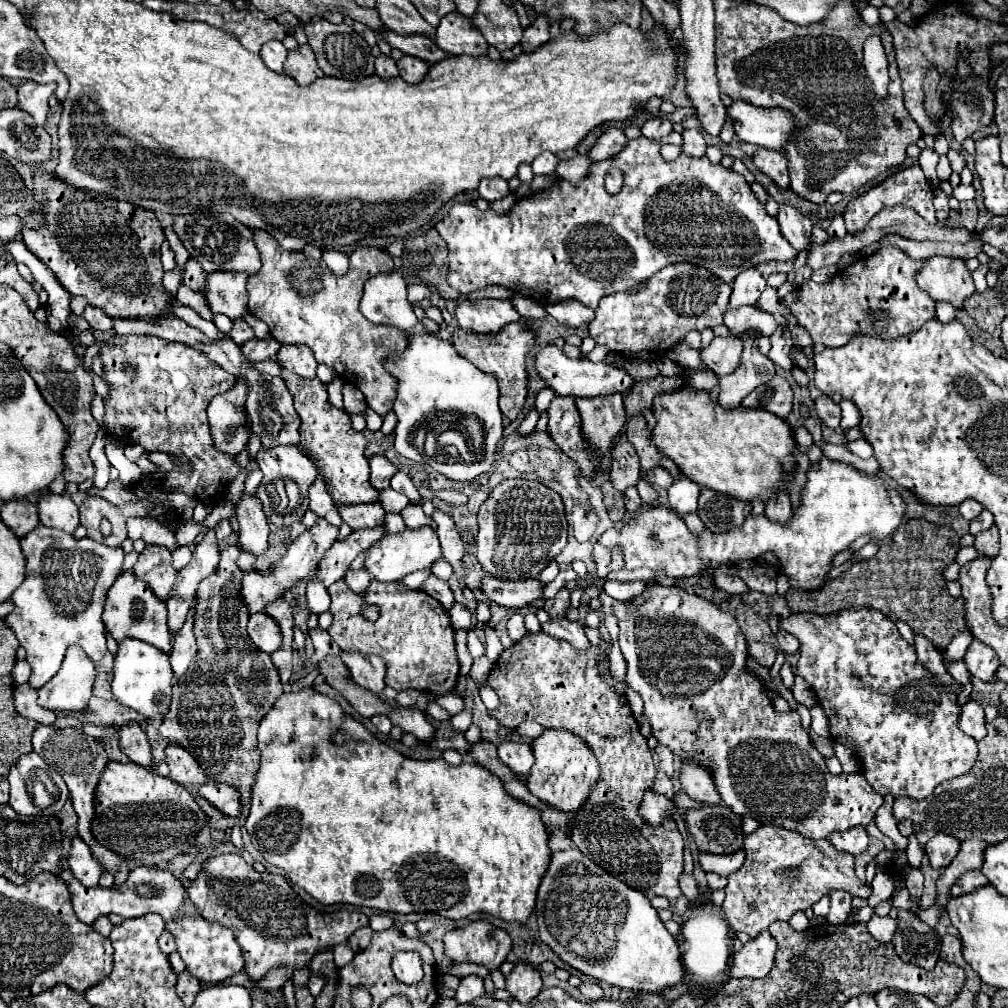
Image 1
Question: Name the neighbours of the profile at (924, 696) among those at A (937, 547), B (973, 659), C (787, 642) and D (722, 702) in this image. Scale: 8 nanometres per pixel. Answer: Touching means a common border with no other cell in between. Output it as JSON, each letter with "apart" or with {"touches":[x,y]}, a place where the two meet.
{"A":{"touches":[845,609]},"B":"apart","C":{"touches":[792,635]},"D":{"touches":[870,785]}}

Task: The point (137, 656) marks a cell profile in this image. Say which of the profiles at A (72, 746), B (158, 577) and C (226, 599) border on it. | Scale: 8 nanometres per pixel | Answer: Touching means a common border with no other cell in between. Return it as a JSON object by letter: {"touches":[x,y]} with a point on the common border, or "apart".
{"A":"apart","B":"apart","C":{"touches":[170,697]}}

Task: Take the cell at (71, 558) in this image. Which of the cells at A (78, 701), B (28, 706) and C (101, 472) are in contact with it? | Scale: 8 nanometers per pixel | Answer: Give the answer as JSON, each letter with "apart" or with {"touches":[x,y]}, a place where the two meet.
{"A":{"touches":[63,659]},"B":{"touches":[32,686]},"C":"apart"}

